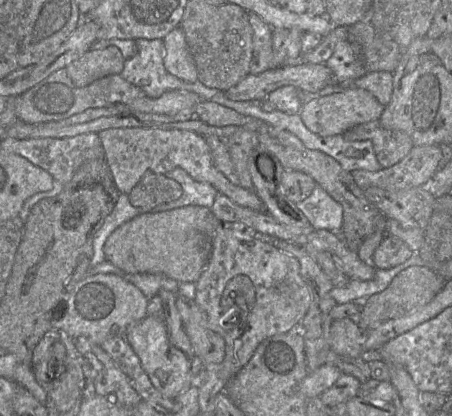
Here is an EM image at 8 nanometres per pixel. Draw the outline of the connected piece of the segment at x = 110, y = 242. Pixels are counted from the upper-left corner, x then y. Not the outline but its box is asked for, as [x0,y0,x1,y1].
[104,205,219,283]

